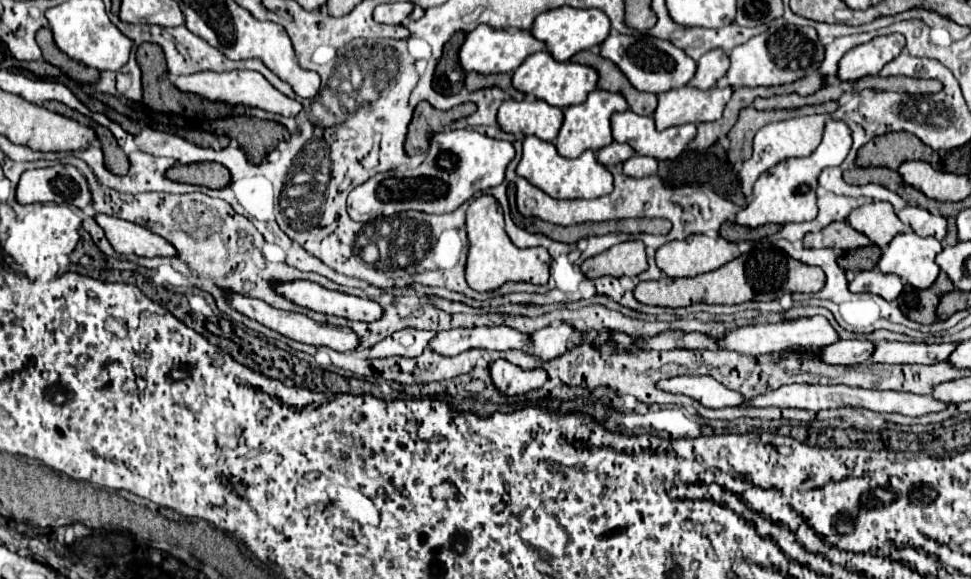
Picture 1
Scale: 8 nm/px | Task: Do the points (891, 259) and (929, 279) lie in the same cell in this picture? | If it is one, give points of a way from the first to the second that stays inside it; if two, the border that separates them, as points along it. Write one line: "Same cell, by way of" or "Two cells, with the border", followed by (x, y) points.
Same cell, by way of (910, 266)

